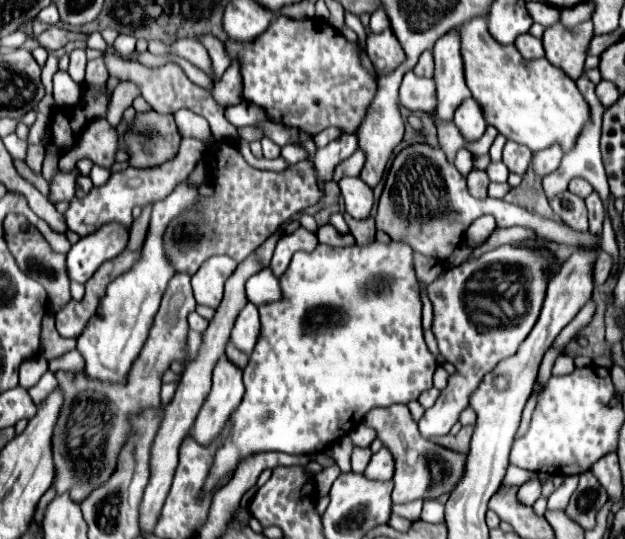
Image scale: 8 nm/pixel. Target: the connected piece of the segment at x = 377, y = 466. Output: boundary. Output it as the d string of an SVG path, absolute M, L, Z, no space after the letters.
M380 448L380 452L376 452L370 460L370 464L364 470L364 476L370 480L378 480L378 482L388 482L392 480L392 472L394 472L394 464L392 464L392 454L386 448Z

